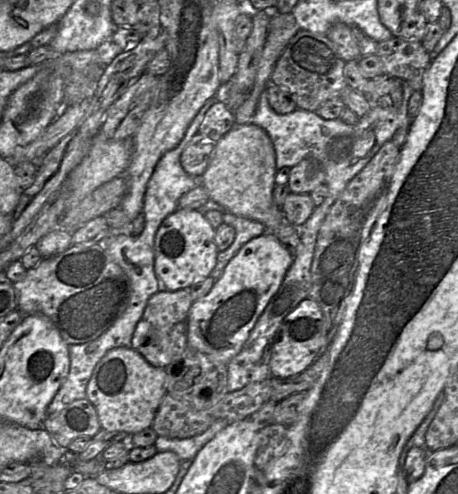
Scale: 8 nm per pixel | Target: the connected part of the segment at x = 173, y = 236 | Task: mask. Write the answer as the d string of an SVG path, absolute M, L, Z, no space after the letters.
M177 209L158 228L154 239L154 270L159 291L176 291L205 280L214 269L218 249L215 229L205 216L195 209Z

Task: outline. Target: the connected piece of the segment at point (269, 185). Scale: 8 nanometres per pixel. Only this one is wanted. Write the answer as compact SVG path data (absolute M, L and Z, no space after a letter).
M252 123L235 124L214 144L208 167L200 179L209 199L223 206L227 212L255 220L265 228L290 224L273 201L276 160L273 143L267 132Z

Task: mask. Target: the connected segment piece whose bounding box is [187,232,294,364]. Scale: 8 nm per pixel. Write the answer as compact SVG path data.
M268 232L245 243L228 262L210 292L193 302L187 321L188 346L228 364L241 351L258 318L279 290L293 258Z

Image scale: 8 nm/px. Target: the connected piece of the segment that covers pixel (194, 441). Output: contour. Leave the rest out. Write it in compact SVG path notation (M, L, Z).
M219 419L203 433L189 438L179 439L157 436L154 445L158 452L172 451L176 453L181 461L193 460L198 451L228 424L227 420Z

